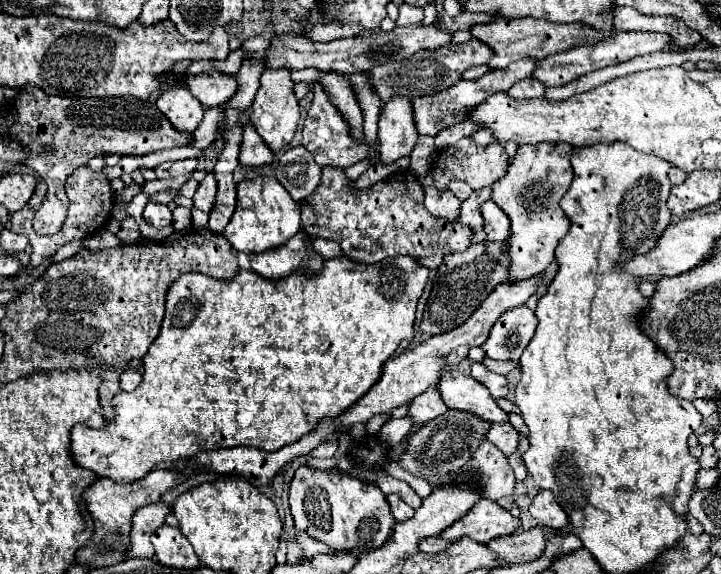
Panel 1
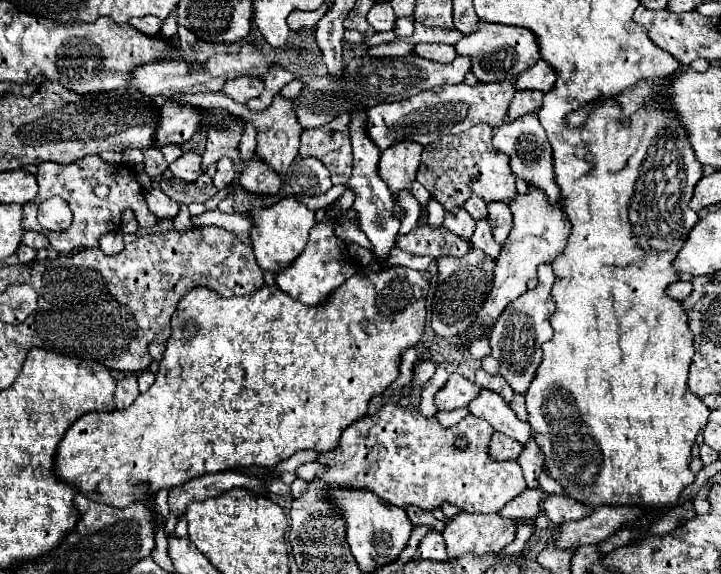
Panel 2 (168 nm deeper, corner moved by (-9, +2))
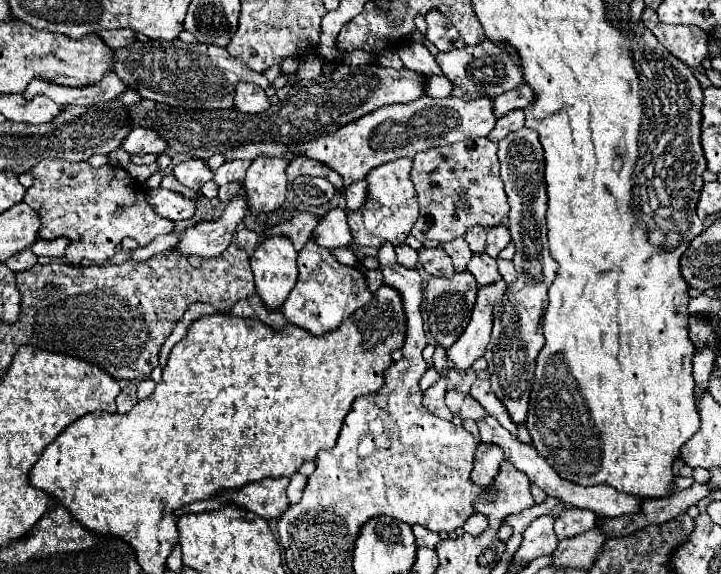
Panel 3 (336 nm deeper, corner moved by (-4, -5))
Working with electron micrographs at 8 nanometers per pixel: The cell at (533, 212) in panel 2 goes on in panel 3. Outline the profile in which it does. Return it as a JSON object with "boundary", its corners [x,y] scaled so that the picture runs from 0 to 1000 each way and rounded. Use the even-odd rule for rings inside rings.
{"boundary":[[[687,490],[687,497],[673,497],[662,510],[662,528],[653,549],[653,559],[642,584],[620,608],[623,629],[637,643],[645,646],[656,636],[659,625],[670,622],[670,611],[681,587],[681,538],[692,517],[703,507],[703,493]]]}

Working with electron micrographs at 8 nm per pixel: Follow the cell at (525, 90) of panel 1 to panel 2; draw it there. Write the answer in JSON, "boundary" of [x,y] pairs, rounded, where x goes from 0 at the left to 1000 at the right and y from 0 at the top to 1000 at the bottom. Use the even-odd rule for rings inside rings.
{"boundary":[[[727,157],[727,160],[716,160],[707,188],[705,188],[705,206],[707,209],[718,209],[735,195],[743,195],[752,185],[752,167],[746,157]]]}

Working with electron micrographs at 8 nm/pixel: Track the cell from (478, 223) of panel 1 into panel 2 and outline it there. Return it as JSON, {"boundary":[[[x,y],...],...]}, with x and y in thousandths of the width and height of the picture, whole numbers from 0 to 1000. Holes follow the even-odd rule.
{"boundary":[[[660,387],[660,401],[657,401],[657,411],[655,411],[655,432],[669,436],[682,453],[688,453],[693,446],[693,425],[688,425],[682,418],[682,404],[680,404],[677,387]]]}

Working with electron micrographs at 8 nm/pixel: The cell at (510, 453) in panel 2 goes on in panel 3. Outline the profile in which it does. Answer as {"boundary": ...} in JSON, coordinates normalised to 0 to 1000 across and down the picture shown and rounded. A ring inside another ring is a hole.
{"boundary":[[[667,772],[659,786],[659,814],[656,814],[653,834],[662,845],[678,845],[689,831],[698,803],[700,803],[698,786],[689,775]]]}

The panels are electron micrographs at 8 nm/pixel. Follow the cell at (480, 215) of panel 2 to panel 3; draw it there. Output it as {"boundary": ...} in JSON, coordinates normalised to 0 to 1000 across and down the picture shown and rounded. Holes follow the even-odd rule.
{"boundary":[[[659,392],[659,399],[650,399],[645,406],[645,420],[650,423],[656,441],[673,437],[673,406],[675,406],[675,399],[670,399],[670,392]]]}

